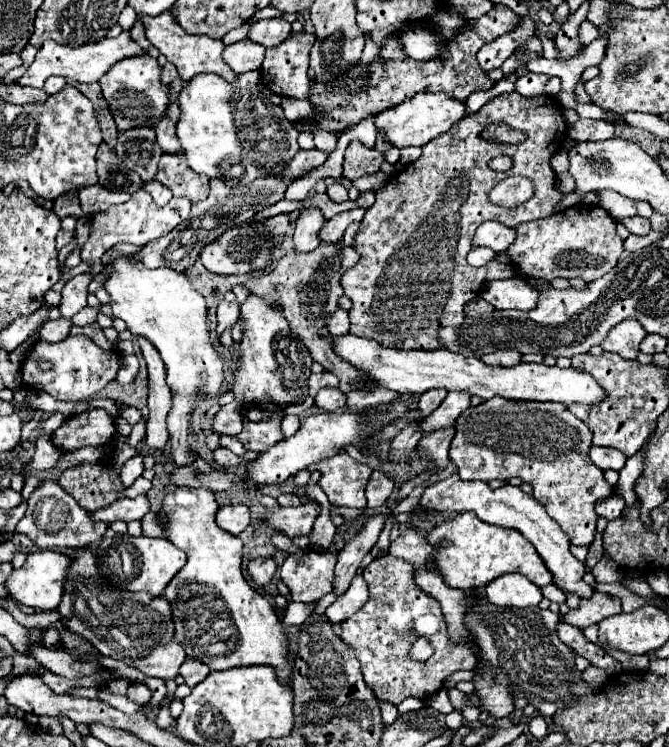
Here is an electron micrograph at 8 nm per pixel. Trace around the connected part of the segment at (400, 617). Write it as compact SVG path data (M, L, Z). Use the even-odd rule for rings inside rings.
M390 555L376 557L364 569L364 579L370 589L368 603L358 613L354 613L354 619L346 619L342 623L342 641L354 649L366 685L380 701L388 701L392 705L402 703L406 697L428 699L444 685L448 675L460 669L474 671L478 663L476 655L464 645L450 645L446 621L438 601L424 597L424 593L414 585L412 577L412 563ZM422 635L434 647L434 653L426 663L410 659L410 647Z

